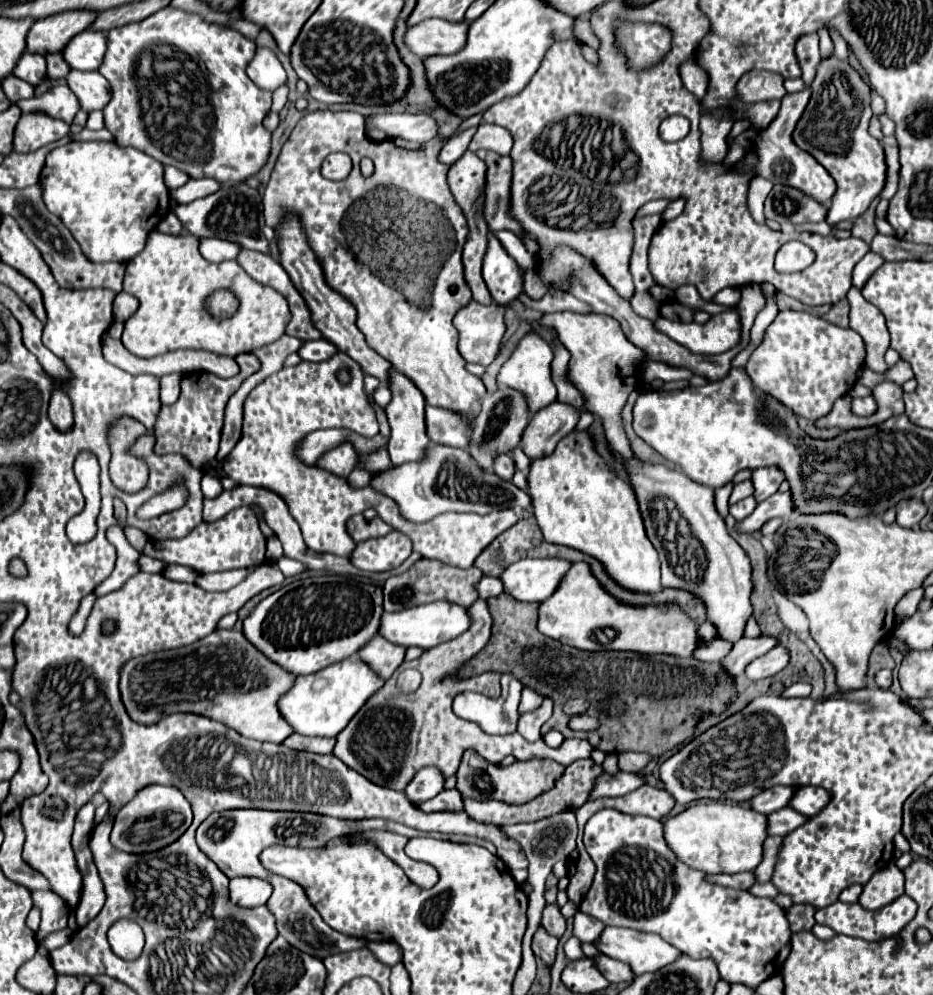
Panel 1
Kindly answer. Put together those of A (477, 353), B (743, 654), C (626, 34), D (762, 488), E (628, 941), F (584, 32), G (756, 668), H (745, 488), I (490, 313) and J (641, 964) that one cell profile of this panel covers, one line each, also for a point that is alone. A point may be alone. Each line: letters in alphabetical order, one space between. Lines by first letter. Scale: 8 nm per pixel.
A I
B
C
D
E J
F
G
H

